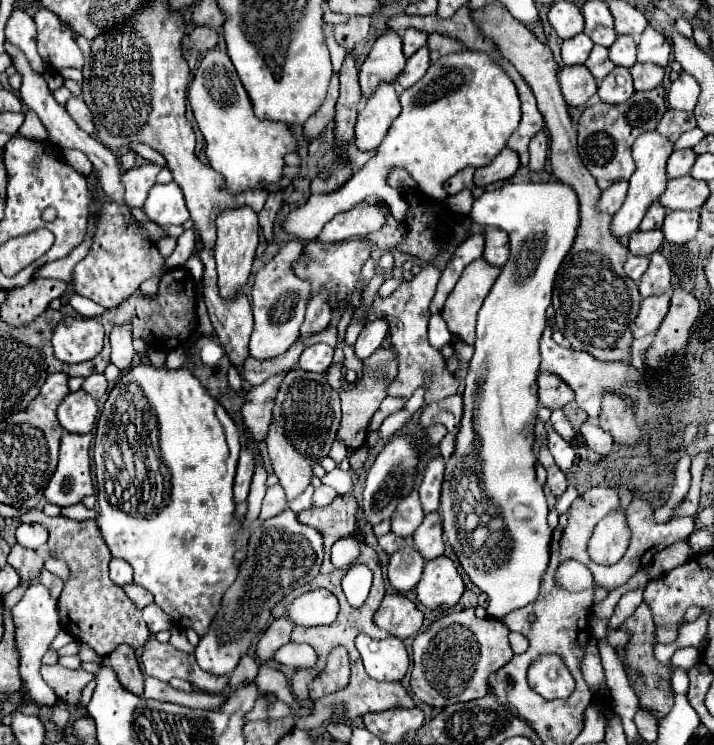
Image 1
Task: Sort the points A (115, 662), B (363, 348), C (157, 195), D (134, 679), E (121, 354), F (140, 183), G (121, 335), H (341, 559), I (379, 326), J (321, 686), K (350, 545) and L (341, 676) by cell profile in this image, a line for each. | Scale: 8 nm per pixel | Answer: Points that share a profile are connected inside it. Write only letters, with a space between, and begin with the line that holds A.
A D
B I
C
E G
F
H K
J L

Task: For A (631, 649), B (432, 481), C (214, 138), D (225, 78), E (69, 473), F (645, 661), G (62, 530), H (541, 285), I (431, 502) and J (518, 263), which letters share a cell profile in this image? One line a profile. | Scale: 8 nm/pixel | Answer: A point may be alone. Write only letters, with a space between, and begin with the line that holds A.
A F
B I
C D
E
G
H J

